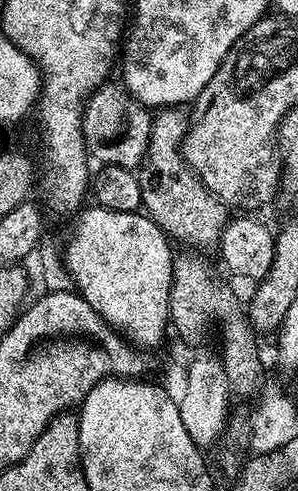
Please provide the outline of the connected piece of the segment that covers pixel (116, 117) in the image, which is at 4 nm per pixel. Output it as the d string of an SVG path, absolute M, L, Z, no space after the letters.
M104 83L92 91L83 107L83 142L92 158L99 160L100 166L112 165L138 170L147 157L151 138L152 114L147 106L121 83Z

